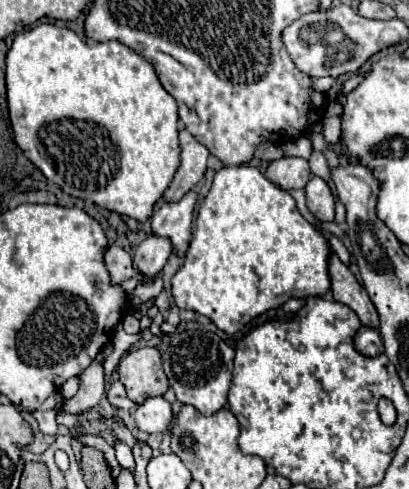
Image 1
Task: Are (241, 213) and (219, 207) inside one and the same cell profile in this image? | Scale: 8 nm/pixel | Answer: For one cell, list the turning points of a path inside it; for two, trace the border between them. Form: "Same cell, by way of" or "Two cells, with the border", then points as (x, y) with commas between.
Same cell, by way of (228, 200)

